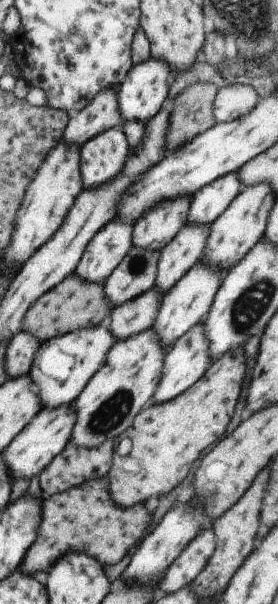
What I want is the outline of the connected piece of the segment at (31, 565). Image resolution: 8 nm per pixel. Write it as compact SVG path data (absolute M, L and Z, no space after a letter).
M106 478L89 479L66 491L48 496L41 503L41 522L37 527L36 539L26 550L18 568L27 574L42 578L47 569L66 551L85 553L102 565L118 563L130 551L130 547L140 541L140 537L150 525L153 515L150 515L143 505L144 503L137 503L125 508L115 506L109 496L109 481Z

